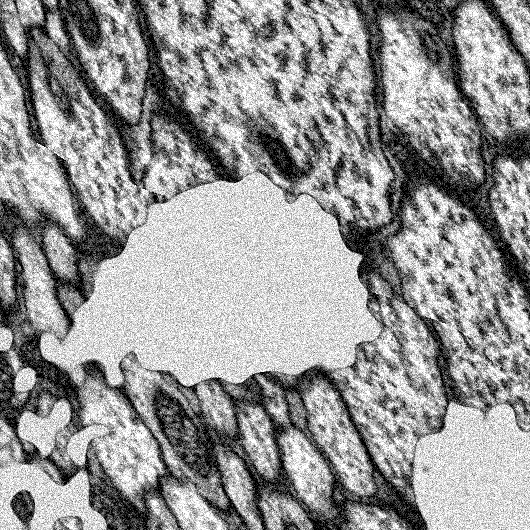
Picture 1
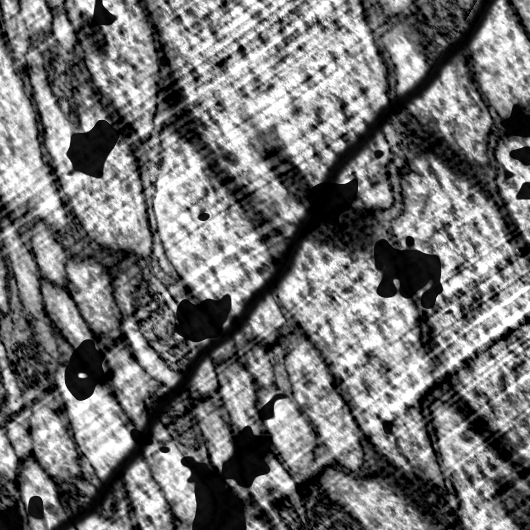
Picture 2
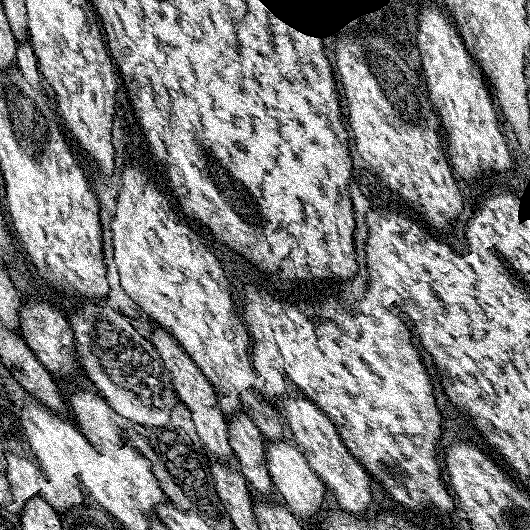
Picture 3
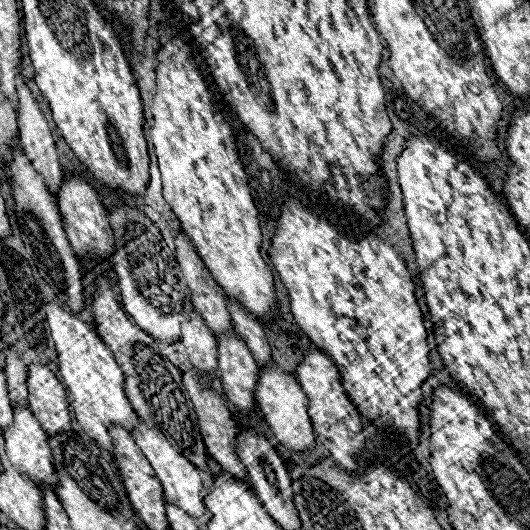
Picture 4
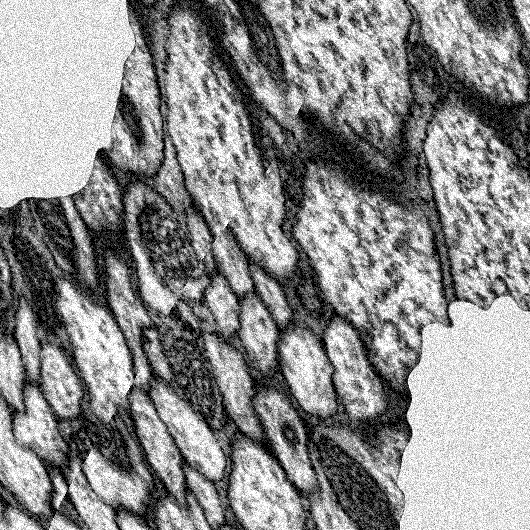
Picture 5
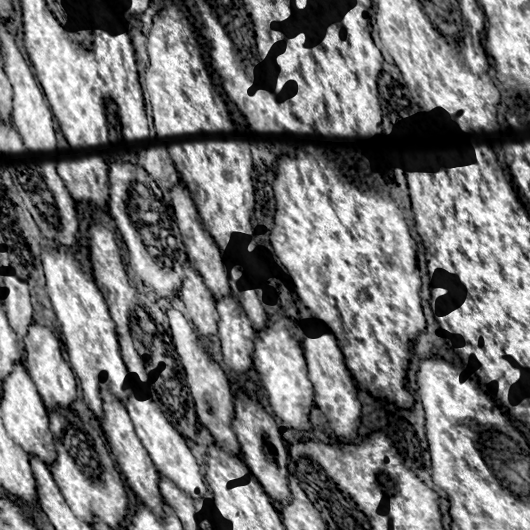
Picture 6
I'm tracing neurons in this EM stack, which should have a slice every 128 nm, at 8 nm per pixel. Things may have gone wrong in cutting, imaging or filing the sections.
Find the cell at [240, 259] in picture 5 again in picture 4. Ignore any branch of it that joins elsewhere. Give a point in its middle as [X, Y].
[207, 297]

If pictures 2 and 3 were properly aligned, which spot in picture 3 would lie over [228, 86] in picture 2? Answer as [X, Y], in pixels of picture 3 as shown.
[183, 127]

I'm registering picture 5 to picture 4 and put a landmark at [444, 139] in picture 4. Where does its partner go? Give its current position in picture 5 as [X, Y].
[470, 114]

